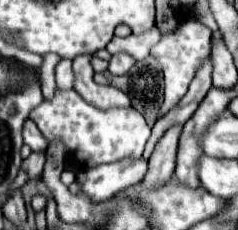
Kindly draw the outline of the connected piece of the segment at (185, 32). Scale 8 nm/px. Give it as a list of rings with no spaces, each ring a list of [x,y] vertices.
[[[188,17],[188,19],[182,21],[182,25],[178,27],[176,33],[164,35],[160,39],[160,43],[152,47],[152,57],[156,57],[162,63],[164,81],[166,81],[164,103],[162,103],[160,111],[158,111],[158,119],[164,117],[180,101],[180,97],[184,97],[184,93],[188,91],[188,85],[190,85],[190,81],[194,77],[194,71],[200,67],[204,57],[208,57],[208,53],[210,53],[210,35],[212,35],[212,31],[208,27],[204,27],[200,21]]]

